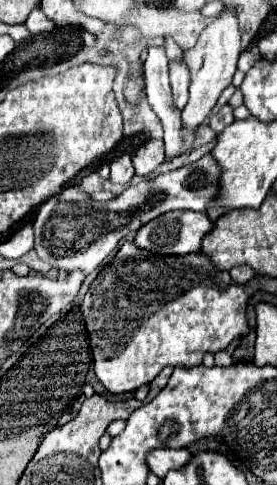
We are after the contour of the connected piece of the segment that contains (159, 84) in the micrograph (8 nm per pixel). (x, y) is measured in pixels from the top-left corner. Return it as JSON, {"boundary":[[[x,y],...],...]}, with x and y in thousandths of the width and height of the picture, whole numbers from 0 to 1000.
{"boundary":[[[538,97],[523,122],[523,163],[531,163],[531,208],[545,225],[588,254],[596,266],[596,311],[610,328],[639,324],[639,311],[661,295],[653,282],[653,254],[646,229],[625,221],[617,208],[617,179],[610,179],[610,126],[588,97]]]}

